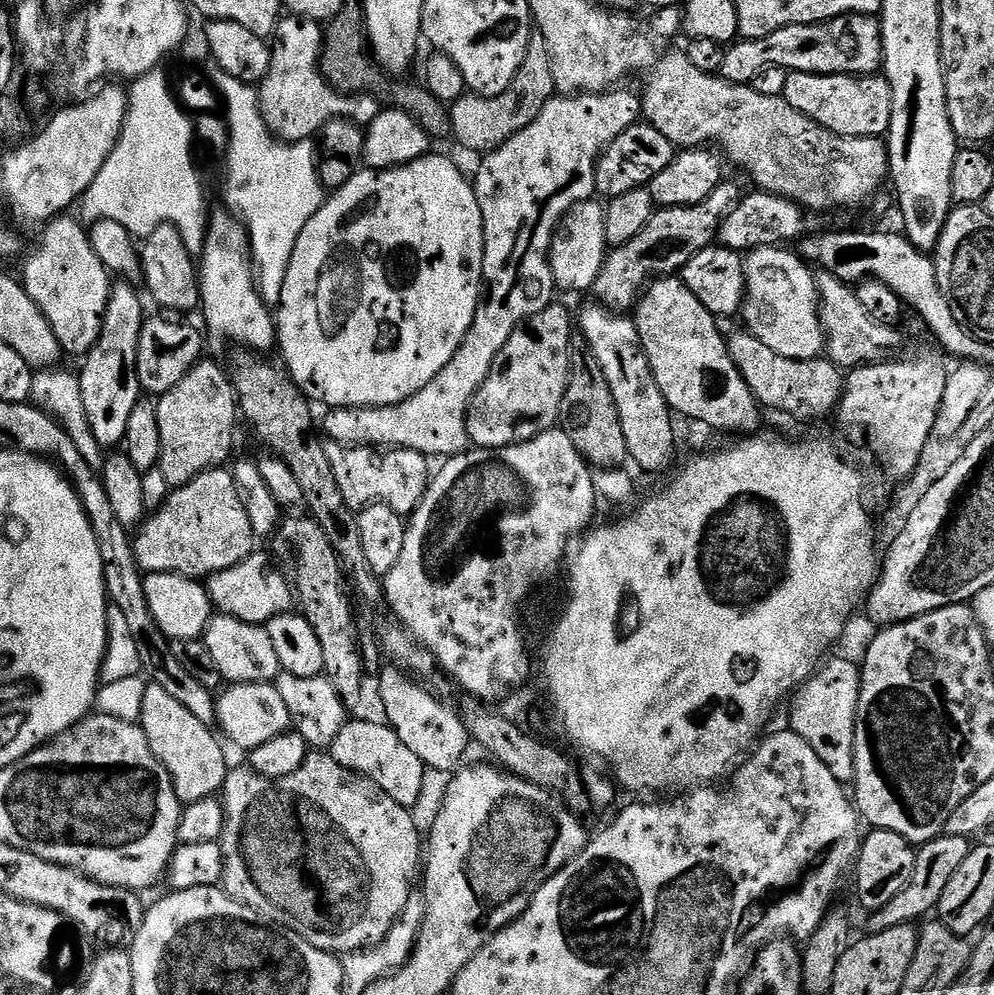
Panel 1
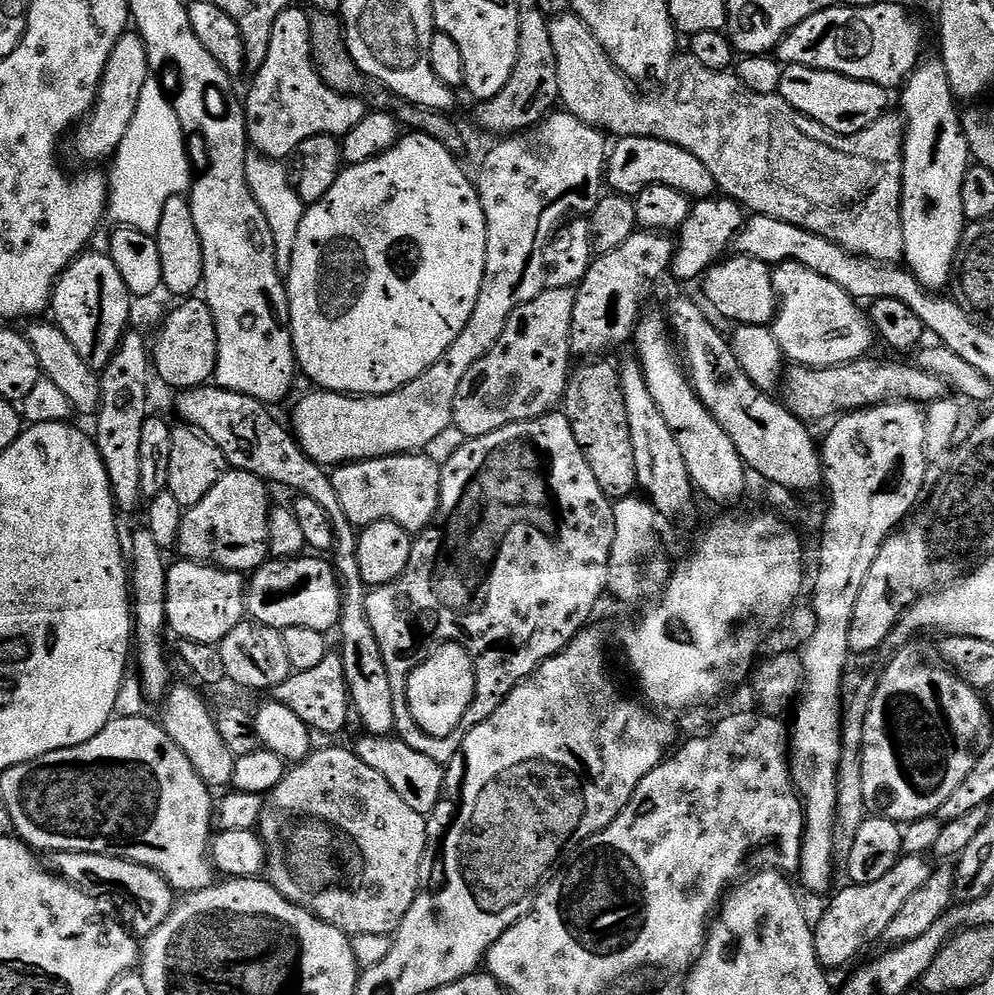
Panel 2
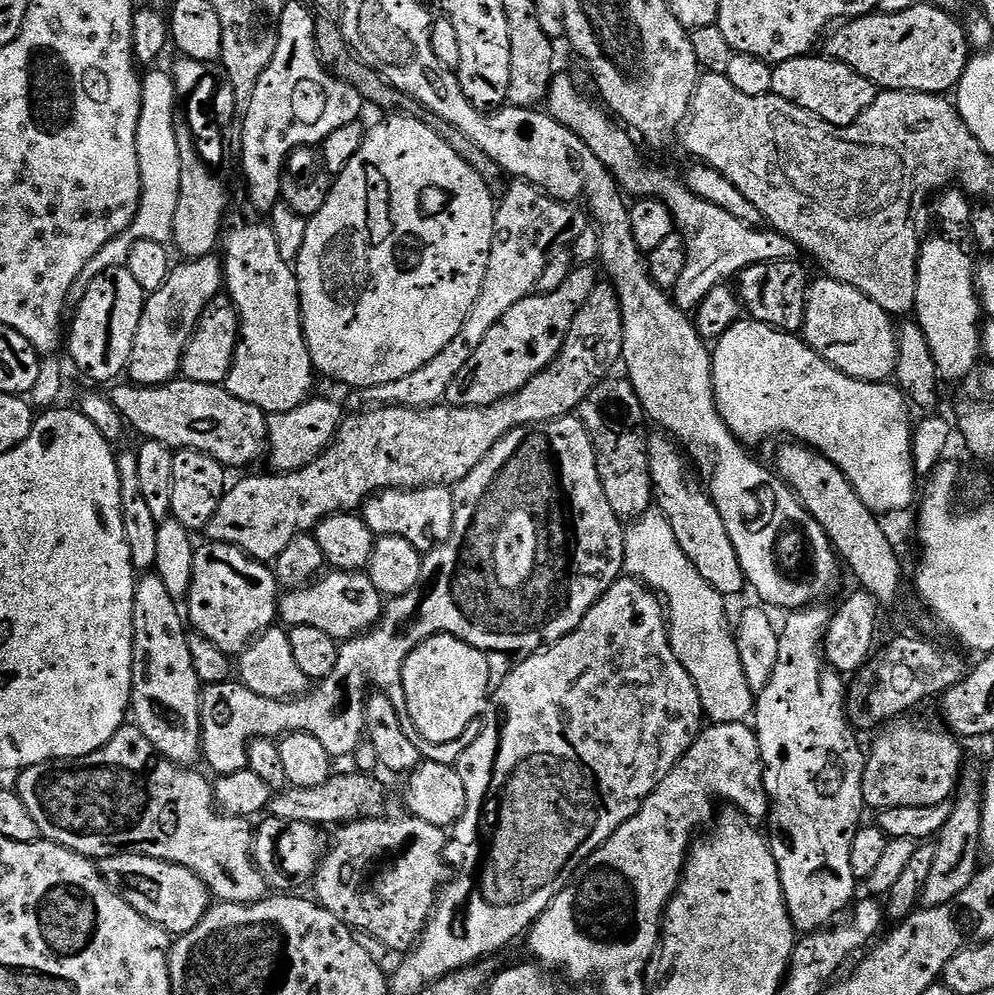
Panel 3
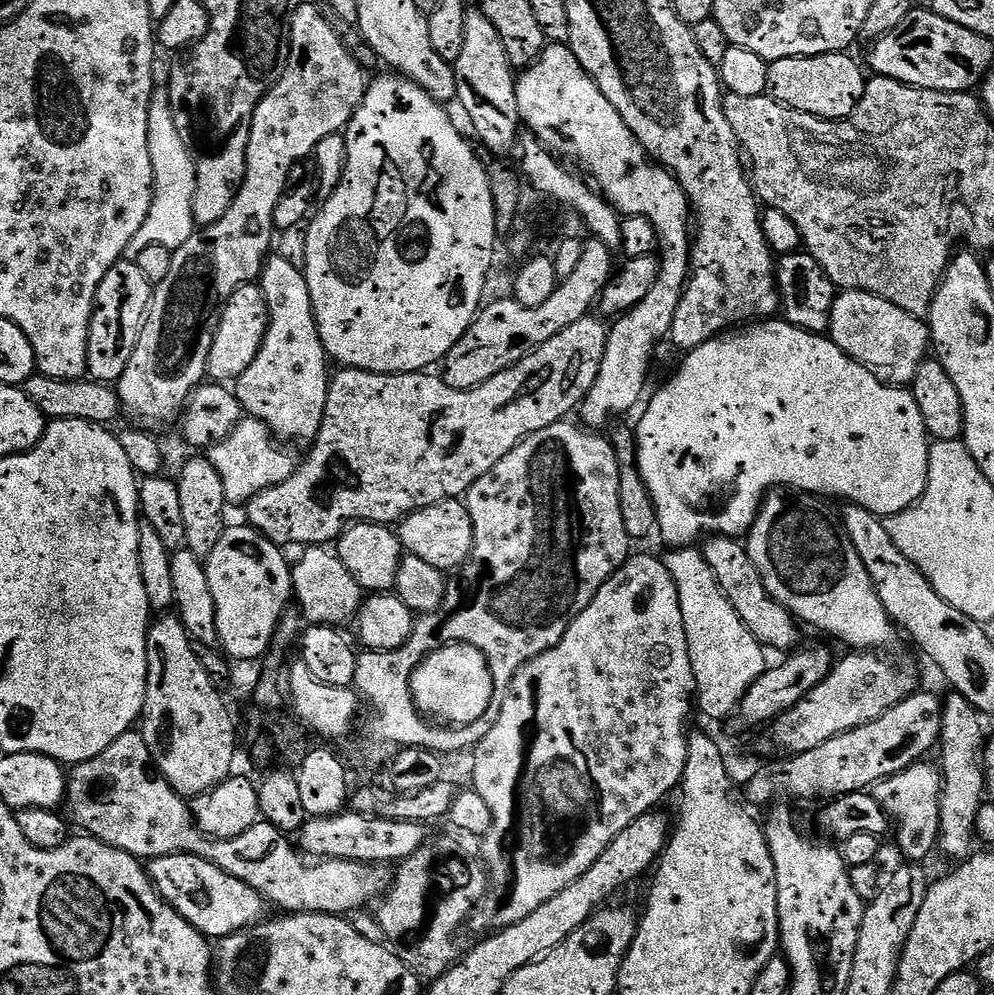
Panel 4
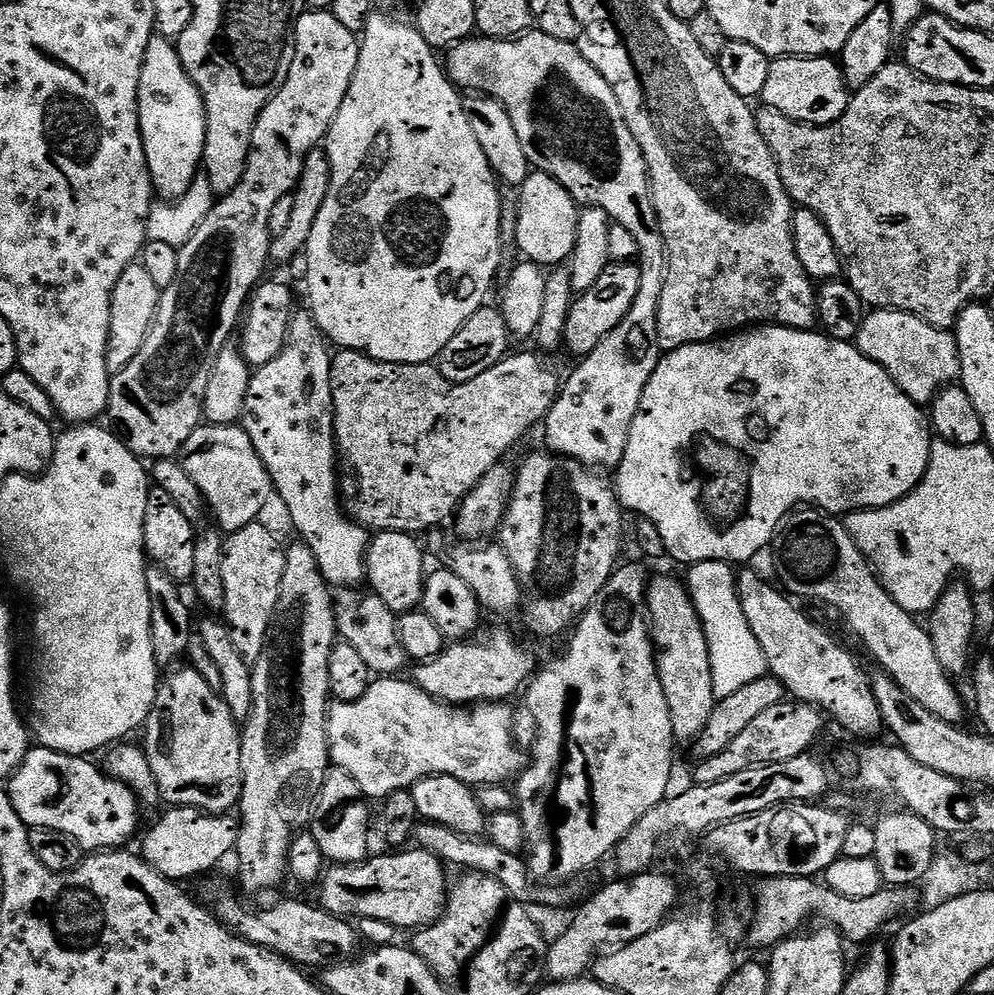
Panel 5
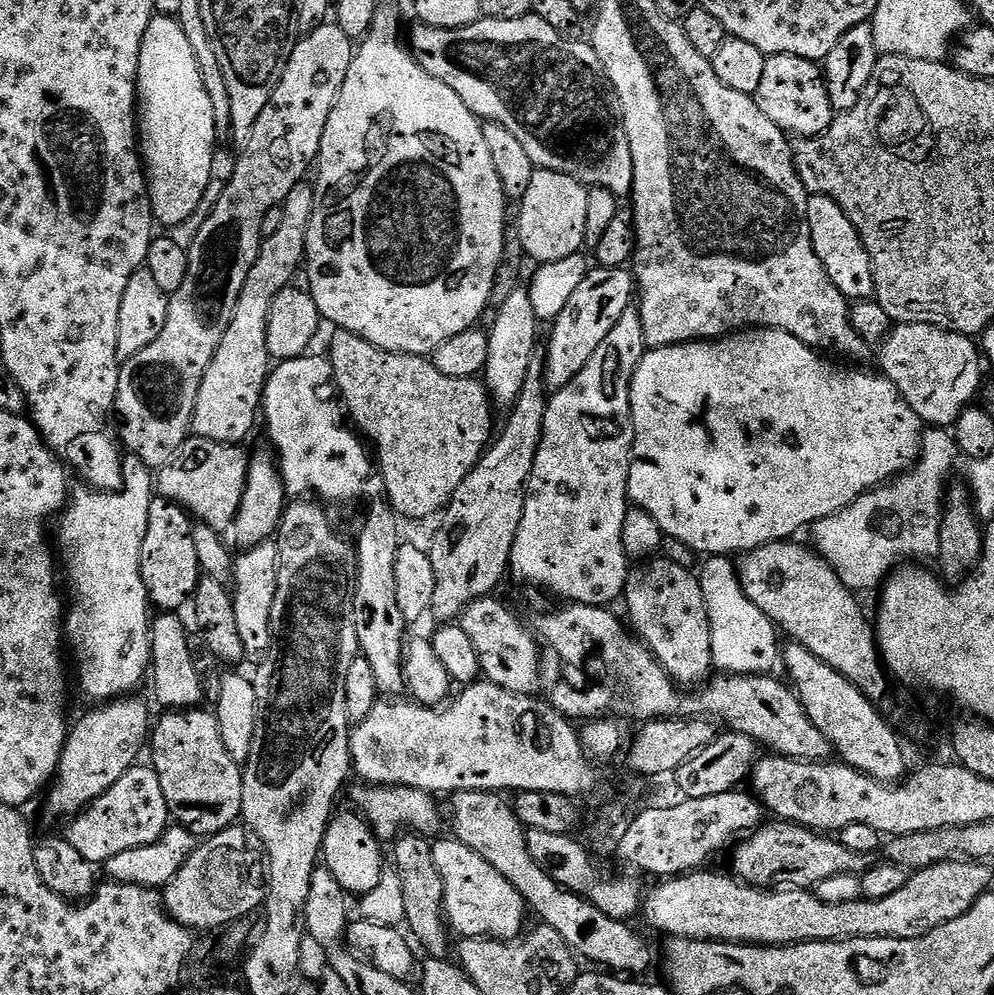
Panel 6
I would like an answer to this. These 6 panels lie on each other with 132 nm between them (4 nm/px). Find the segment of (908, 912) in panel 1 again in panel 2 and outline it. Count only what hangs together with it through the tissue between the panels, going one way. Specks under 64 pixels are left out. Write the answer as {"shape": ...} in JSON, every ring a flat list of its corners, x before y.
{"shape":[[901,856,894,870,886,874,879,882,869,884,849,883,836,898,832,905,824,912,820,921,815,921,816,956,820,960,820,967,825,970,844,968,855,956,863,954,867,948,884,940,890,922,894,922,902,906,906,906,917,890,922,890,926,882,934,874,934,868,927,864,924,856]]}

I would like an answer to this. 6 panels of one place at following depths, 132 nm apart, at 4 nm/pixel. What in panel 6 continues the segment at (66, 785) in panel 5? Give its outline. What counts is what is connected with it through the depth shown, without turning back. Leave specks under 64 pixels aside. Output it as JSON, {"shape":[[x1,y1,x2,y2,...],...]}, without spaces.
{"shape":[[137,766,130,769,106,794,89,804,79,816,71,821,72,829,66,838,82,858,94,866,122,854,122,850,134,850,138,846,150,846,164,836,170,826,166,794,162,794,162,782,158,782,156,769,151,766]]}

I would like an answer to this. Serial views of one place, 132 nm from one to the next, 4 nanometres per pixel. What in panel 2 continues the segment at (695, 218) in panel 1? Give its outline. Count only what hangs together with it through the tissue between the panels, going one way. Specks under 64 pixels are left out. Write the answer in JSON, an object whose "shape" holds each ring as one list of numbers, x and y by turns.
{"shape":[[638,230,630,238,626,238,626,242,622,242,622,246,618,246,618,250,610,250,609,252,597,255,593,259,590,270,584,276,583,282,575,289,576,301,574,302,574,318,572,319,572,350,573,353,580,354,580,352,596,352,592,354,604,354,607,348,612,348,615,344,624,344,633,339,636,335,636,326,642,319,642,311,640,307,644,304,644,299,652,292,652,283,659,278,660,275,667,273,672,266,672,259,676,253,676,241,669,233,663,230]]}

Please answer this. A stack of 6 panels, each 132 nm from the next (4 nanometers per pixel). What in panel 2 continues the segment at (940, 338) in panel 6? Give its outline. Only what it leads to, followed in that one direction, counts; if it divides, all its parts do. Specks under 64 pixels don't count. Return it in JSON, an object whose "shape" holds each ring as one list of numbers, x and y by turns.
{"shape":[[793,260,773,267,774,290,778,301,778,311,775,320,770,325,773,338,778,342,780,351,793,365,804,365,808,368,836,367,839,364,850,363,852,360,867,357,872,352,872,336,874,325,859,303,852,299,842,286,830,282,822,274,814,274,806,265]]}

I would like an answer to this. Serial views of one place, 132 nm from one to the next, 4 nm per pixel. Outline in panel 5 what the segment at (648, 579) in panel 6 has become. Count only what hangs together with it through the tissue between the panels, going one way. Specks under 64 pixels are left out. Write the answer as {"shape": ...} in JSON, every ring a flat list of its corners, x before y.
{"shape":[[656,575,649,579,646,619,656,650,658,678,666,694,666,706,670,706,674,741,677,745,695,745,706,730,718,701,714,694,714,674,710,670,710,650,706,646,704,627,683,579]]}

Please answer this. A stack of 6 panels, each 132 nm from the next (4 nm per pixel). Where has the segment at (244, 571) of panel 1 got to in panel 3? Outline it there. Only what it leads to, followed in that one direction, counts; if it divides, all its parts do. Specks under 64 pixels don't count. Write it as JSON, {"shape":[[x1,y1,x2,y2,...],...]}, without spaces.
{"shape":[[328,570,315,582,285,591,280,597,278,616,281,621,285,620,285,625,293,628,318,626,318,630,326,630,330,638,338,642,347,642,375,628,384,614,385,607,385,597,381,596,378,586,374,586,367,571]]}

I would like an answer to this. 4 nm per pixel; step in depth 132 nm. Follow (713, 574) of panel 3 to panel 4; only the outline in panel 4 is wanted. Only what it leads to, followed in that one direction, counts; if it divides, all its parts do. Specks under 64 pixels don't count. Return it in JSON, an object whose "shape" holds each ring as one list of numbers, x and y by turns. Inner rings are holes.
{"shape":[[713,536,705,539,702,544,704,561,714,570,714,578,718,586,726,594,730,606,746,622,750,634,765,649,788,648,792,650,801,643,798,621,791,612,788,612,775,598,766,590,754,562,748,556,748,549,739,539,730,536],[797,643,797,644,796,644],[796,644,796,645,795,645]]}

